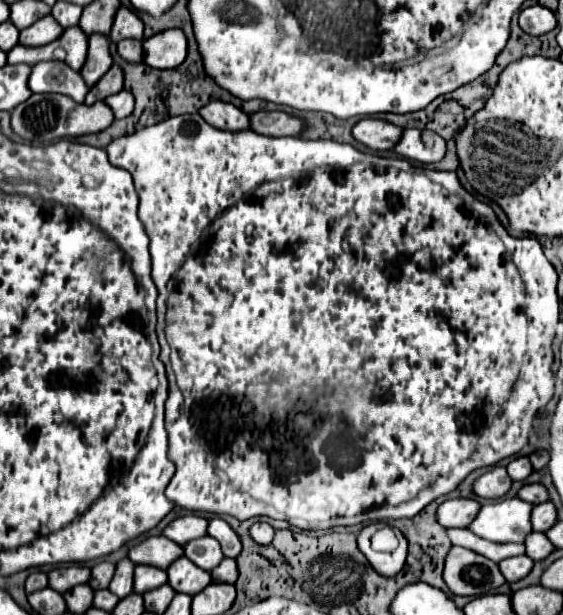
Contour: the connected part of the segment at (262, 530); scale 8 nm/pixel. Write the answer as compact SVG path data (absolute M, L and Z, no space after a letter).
M258 521L258 523L254 523L254 525L250 527L250 537L252 537L256 543L260 543L260 545L268 545L268 543L272 541L272 537L274 537L274 529L272 529L268 523Z

